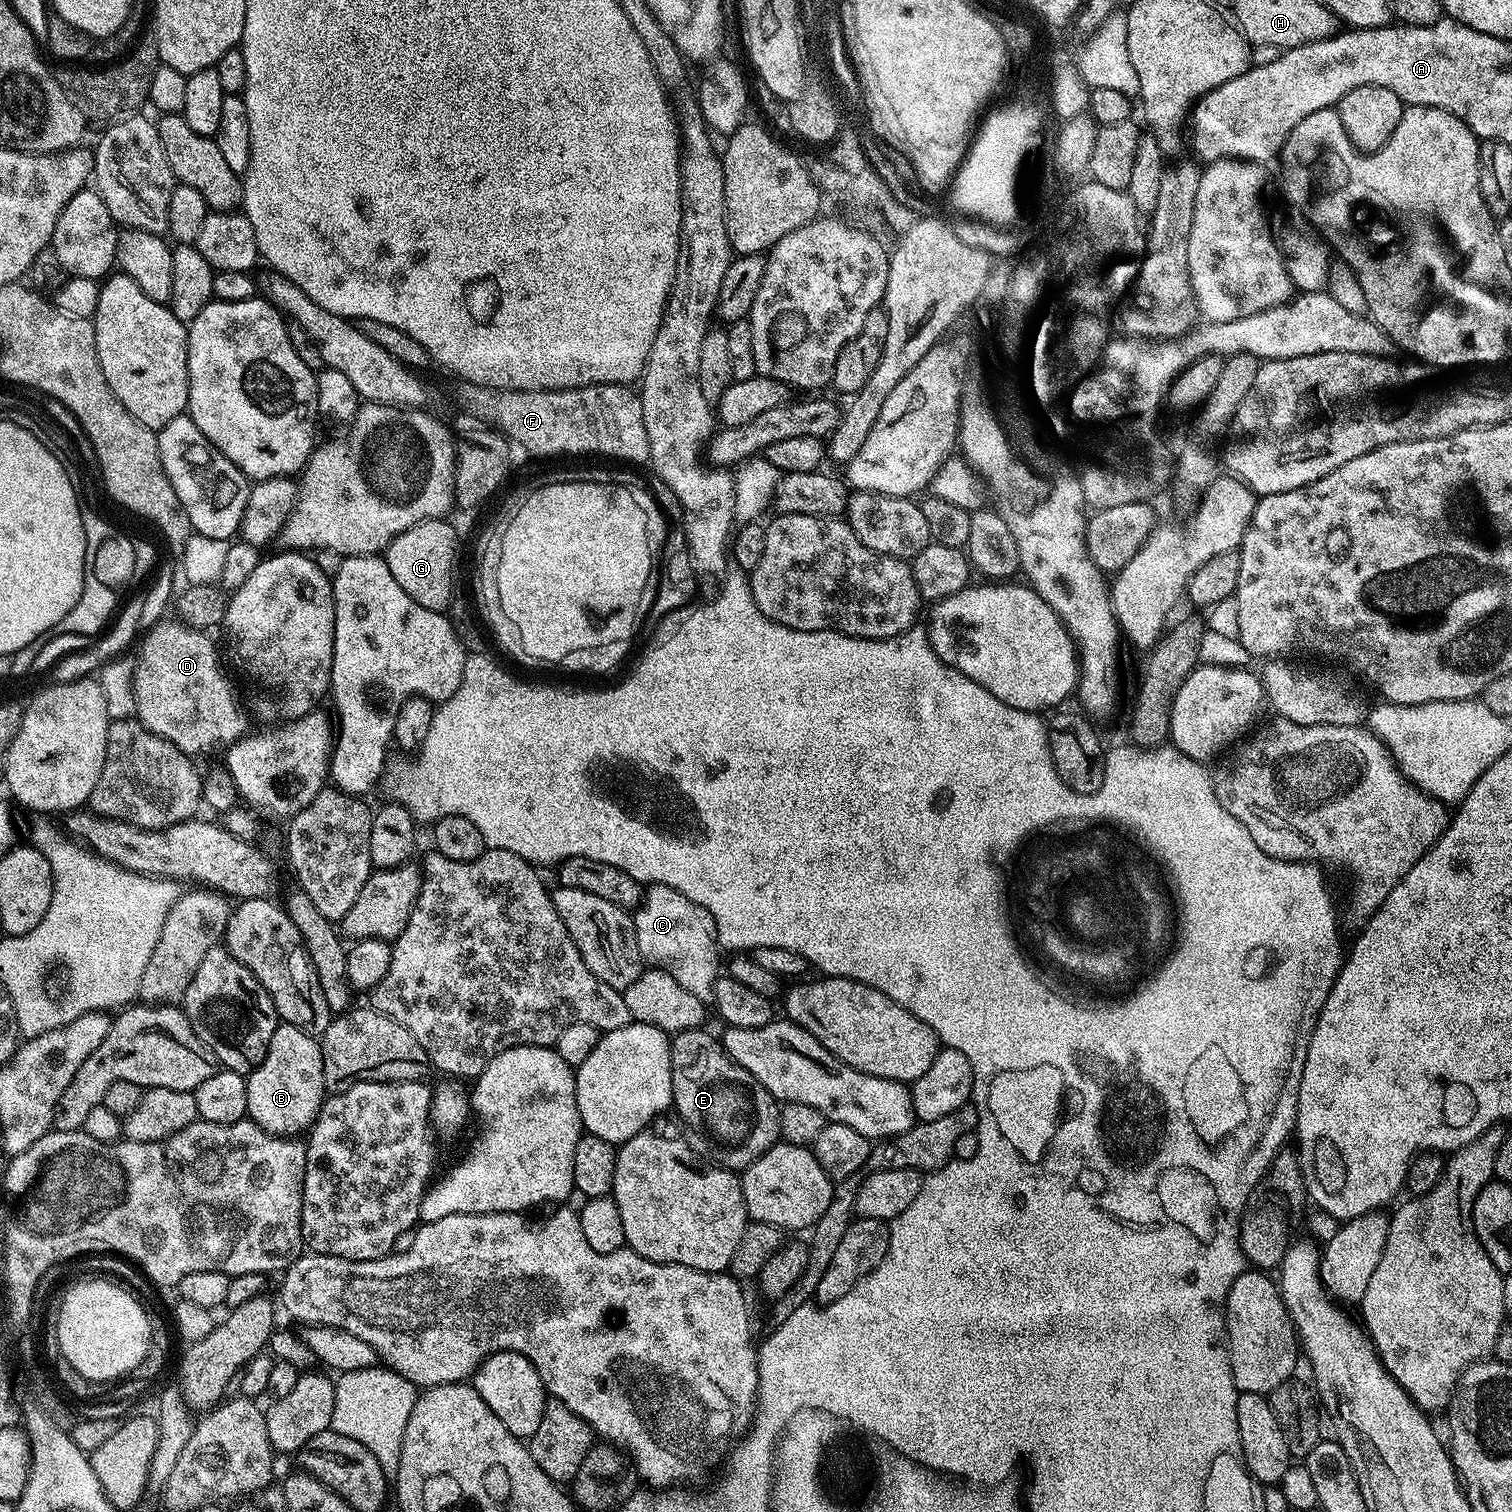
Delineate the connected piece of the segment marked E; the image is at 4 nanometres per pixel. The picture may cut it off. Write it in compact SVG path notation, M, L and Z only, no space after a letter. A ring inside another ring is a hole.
M703 1027L677 1032L671 1037L672 1045L672 1103L677 1112L692 1128L712 1139L716 1147L715 1159L725 1168L743 1170L753 1164L766 1150L780 1140L780 1104L757 1082L754 1074L742 1070L725 1052L723 1043Z

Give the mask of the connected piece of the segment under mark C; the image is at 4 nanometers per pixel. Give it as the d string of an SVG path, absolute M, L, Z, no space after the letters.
M649 884L643 889L642 899L631 918L641 961L670 974L670 978L690 990L694 998L711 1001L718 975L716 963L722 952L716 942L716 927L710 910L668 884Z

